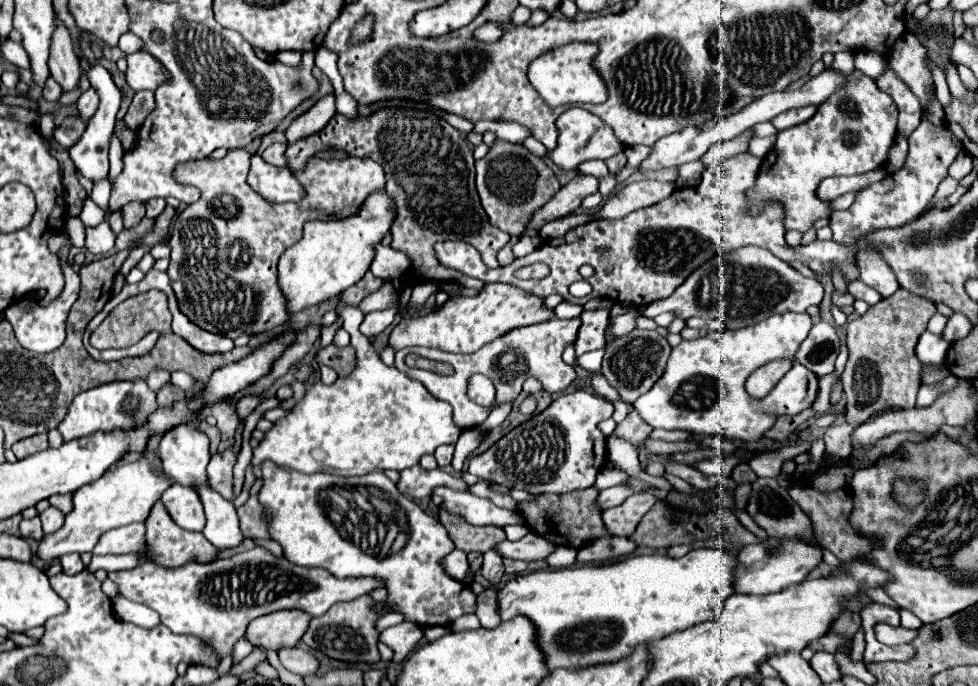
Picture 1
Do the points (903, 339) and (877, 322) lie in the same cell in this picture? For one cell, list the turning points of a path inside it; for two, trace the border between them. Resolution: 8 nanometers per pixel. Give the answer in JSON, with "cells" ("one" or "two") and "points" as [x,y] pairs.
{"cells":"one","points":[[892,330]]}

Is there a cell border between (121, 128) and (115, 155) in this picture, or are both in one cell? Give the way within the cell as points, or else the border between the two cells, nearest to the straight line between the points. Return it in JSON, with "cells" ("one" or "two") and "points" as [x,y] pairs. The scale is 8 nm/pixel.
{"cells":"two","points":[[114,131],[116,132],[118,139],[121,141],[124,151]]}

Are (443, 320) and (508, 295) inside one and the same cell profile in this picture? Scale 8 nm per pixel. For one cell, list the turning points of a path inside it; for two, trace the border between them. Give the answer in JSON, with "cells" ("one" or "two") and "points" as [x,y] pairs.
{"cells":"one","points":[[449,315],[472,315],[495,320]]}

